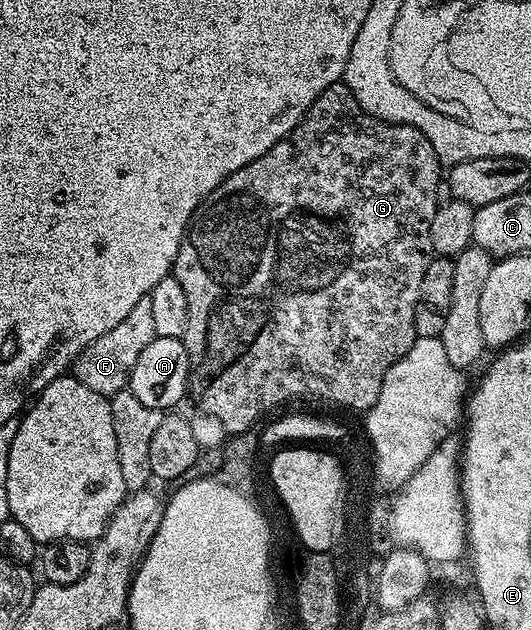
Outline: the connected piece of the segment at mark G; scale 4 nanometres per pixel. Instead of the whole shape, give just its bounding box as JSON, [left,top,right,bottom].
[171,80,443,435]

